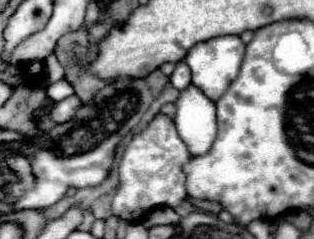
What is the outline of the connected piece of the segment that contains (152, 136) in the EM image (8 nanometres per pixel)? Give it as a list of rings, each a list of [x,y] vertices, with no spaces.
[[[156,115],[156,119],[128,143],[124,157],[118,165],[120,185],[112,201],[112,213],[118,219],[142,221],[156,207],[176,207],[186,199],[186,175],[182,171],[184,163],[192,155],[188,153],[184,141],[178,137],[174,121],[166,115]]]

